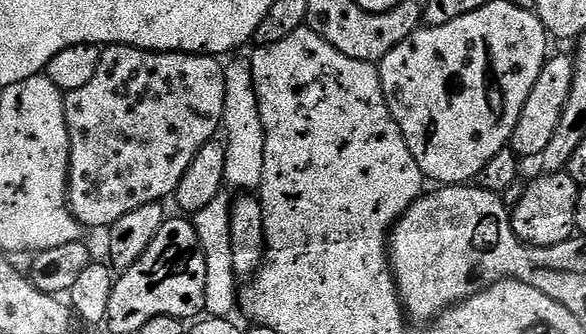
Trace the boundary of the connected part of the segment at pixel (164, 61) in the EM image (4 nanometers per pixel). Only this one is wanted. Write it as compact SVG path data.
M106 46L91 81L65 95L65 116L69 130L69 212L76 217L82 228L107 229L112 223L119 221L119 217L139 209L139 205L161 203L168 195L170 198L176 192L179 181L183 181L183 173L187 173L187 165L191 165L195 153L199 153L203 145L214 142L216 135L213 134L222 130L224 100L225 69L220 58L212 55L189 55L186 51L145 51L142 47Z

